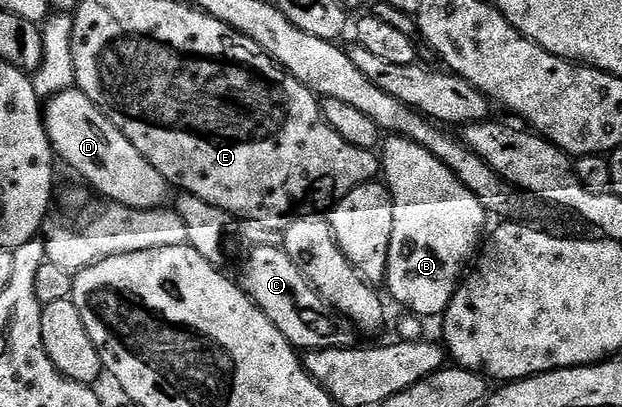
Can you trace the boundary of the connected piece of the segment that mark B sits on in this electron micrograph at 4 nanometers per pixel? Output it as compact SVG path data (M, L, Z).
M392 135L383 142L383 149L382 177L392 195L394 207L394 235L390 235L386 289L392 292L392 297L398 304L405 305L404 309L417 317L439 318L448 308L470 262L481 248L482 238L486 233L486 214L476 196L441 161L434 159L434 155L426 151L426 147L418 147L418 143L410 139Z

